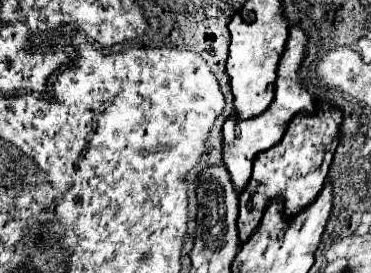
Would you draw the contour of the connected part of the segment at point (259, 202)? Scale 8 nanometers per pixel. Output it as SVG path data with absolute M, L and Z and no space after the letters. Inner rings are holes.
M322 101L322 107L318 107L312 115L296 115L292 123L288 125L284 137L274 147L262 151L254 159L254 171L240 193L240 217L238 217L238 231L240 241L244 243L252 231L258 227L264 209L268 203L276 197L284 201L284 213L296 215L306 205L316 199L318 191L326 183L328 167L332 163L334 151L340 141L340 125L344 121L344 115L338 107Z

